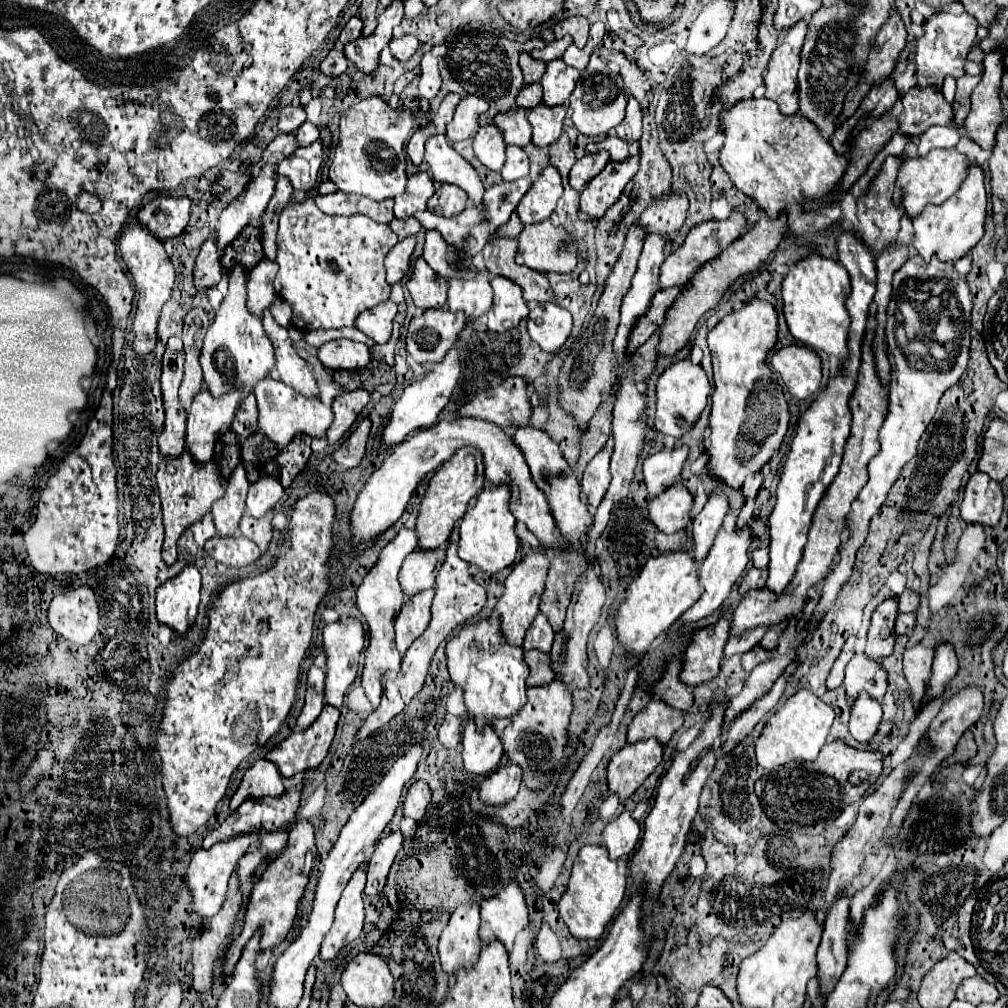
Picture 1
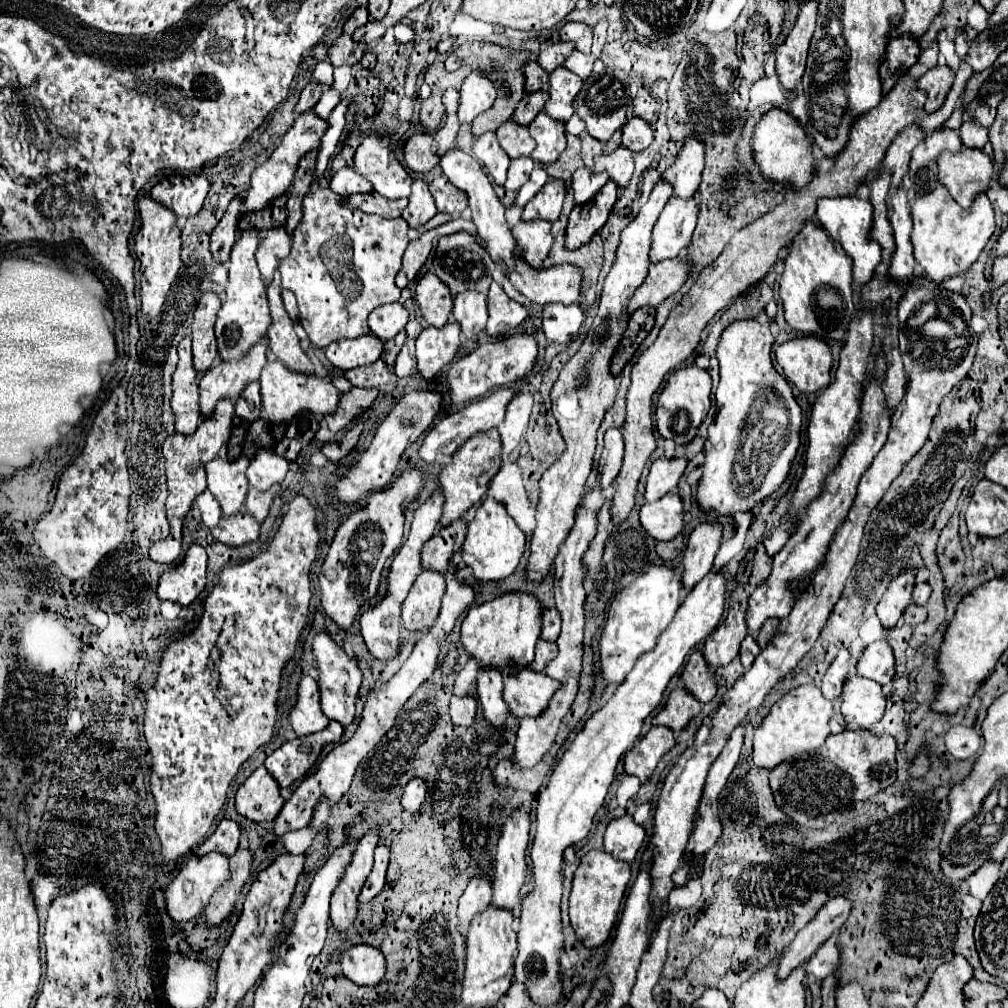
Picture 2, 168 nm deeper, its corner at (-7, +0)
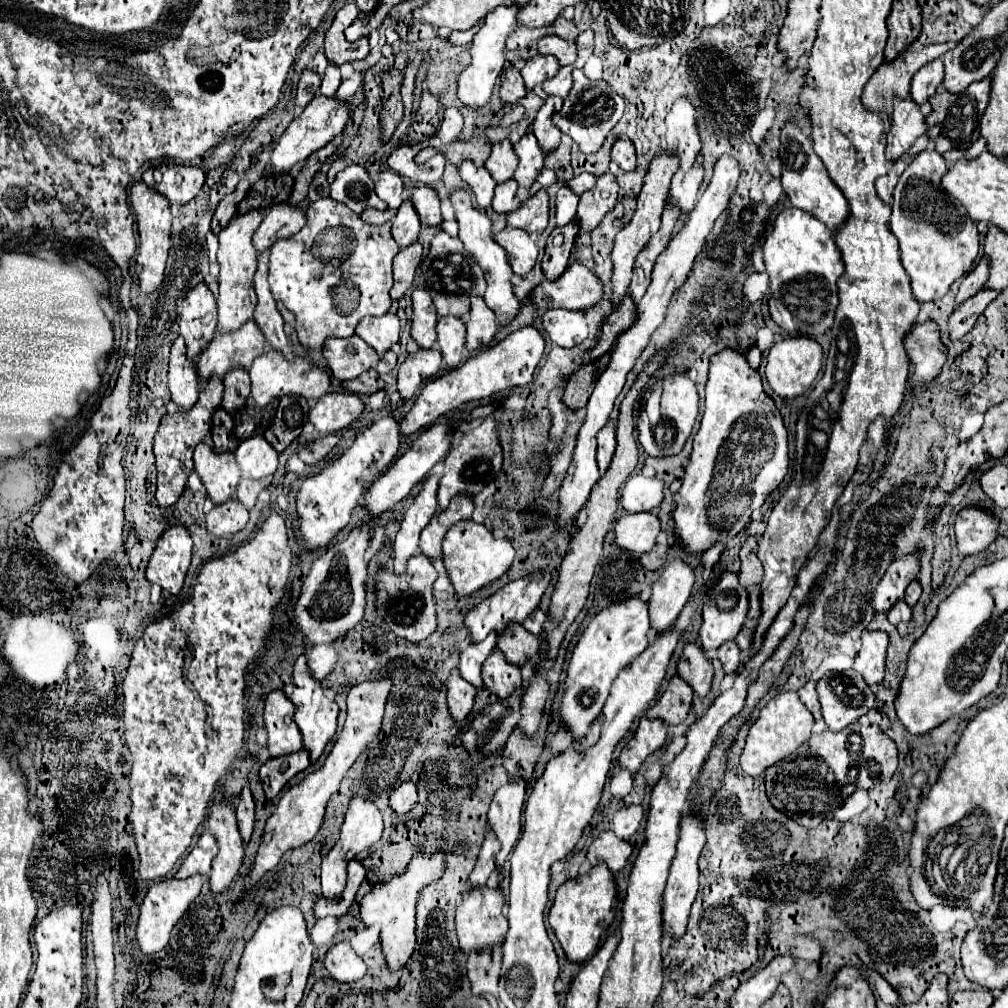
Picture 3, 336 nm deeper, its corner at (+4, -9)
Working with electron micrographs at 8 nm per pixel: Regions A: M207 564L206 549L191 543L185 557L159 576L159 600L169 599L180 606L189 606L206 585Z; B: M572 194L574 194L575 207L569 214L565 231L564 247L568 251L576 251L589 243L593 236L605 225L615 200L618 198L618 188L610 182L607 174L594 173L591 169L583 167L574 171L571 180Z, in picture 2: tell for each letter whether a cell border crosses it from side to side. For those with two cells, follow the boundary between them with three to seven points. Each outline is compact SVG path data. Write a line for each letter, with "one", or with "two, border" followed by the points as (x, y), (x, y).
A: one
B: two, border (609, 182), (587, 202), (576, 205)

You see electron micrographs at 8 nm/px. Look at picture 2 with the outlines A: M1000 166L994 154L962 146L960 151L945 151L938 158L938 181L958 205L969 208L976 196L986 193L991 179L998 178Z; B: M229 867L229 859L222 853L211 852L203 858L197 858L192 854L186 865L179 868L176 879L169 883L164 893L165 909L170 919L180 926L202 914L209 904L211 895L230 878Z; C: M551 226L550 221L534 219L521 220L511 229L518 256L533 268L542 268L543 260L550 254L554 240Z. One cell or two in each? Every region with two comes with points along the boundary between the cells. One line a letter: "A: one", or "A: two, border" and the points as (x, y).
A: one
B: one
C: one

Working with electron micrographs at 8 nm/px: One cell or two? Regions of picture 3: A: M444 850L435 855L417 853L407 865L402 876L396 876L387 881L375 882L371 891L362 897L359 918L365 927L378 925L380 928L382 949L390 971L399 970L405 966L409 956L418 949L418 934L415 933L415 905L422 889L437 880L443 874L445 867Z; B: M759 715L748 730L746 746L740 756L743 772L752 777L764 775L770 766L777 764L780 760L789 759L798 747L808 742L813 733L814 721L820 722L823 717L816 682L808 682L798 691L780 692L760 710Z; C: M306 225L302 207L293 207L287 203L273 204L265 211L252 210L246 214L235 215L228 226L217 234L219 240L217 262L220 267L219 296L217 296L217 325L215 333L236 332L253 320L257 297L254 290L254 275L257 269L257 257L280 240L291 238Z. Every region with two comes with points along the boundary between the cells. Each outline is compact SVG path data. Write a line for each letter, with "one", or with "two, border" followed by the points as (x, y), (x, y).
A: one
B: two, border (797, 691), (799, 699), (815, 719)
C: two, border (265, 211), (251, 237), (251, 243), (257, 256)

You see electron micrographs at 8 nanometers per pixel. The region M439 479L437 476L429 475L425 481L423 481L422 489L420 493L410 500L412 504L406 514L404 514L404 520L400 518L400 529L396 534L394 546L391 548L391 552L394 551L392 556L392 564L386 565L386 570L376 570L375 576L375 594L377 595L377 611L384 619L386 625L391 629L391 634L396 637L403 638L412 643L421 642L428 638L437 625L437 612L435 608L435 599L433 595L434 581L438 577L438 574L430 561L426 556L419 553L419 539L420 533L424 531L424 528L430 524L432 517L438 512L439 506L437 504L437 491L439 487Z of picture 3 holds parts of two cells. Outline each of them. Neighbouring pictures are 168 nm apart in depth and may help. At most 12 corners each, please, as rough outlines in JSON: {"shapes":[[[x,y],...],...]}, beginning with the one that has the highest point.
{"shapes":[[[429,475],[399,520],[391,552],[396,575],[419,553],[420,533],[438,512],[439,479]],[[418,553],[375,573],[377,611],[412,643],[437,625],[438,574]]]}

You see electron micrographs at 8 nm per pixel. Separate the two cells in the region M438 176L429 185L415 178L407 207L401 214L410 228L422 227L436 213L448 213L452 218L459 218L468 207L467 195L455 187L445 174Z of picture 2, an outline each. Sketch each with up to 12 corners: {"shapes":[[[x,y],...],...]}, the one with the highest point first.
{"shapes":[[[445,174],[428,185],[438,213],[459,218],[467,195]],[[415,178],[401,214],[410,228],[425,225],[438,211],[428,184]]]}

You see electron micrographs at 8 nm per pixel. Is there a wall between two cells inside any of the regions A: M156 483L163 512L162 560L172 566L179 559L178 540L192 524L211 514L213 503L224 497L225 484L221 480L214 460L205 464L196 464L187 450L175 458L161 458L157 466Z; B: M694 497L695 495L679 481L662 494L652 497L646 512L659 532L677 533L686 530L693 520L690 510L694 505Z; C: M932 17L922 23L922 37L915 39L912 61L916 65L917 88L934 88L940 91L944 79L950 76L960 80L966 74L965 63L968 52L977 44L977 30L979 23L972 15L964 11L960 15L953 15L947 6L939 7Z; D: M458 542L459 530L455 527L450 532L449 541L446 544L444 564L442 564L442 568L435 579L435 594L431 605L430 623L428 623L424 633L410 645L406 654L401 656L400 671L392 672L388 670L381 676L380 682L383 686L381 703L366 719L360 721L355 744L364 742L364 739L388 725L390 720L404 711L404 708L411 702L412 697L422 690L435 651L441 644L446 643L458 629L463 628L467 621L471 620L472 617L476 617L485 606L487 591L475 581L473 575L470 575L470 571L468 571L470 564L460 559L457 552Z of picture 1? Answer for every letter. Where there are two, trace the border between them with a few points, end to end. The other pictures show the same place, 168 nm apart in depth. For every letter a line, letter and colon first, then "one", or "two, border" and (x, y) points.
A: one
B: one
C: one
D: one

